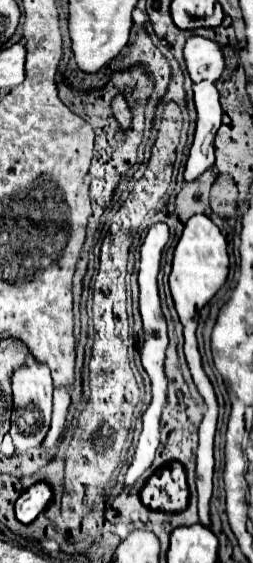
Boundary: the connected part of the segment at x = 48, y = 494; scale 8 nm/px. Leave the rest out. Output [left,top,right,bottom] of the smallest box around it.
[16,483,52,525]

